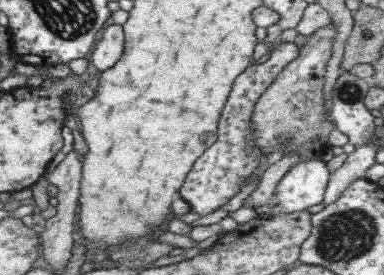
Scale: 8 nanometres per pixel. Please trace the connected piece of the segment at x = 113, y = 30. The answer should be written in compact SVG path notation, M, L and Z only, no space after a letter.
M122 25L108 26L99 43L93 48L90 62L99 70L99 73L112 68L123 54L124 44Z

